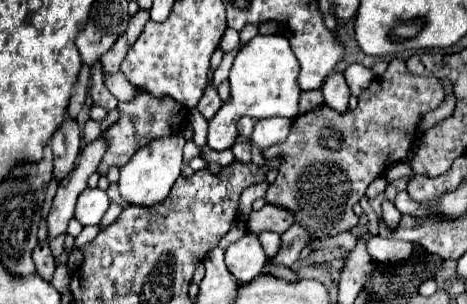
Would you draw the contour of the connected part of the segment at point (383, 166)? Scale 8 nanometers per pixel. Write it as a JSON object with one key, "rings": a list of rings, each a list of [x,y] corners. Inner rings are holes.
{"rings":[[[401,58],[391,60],[385,74],[377,76],[369,84],[369,88],[359,96],[359,106],[355,110],[337,114],[327,104],[317,106],[315,110],[301,114],[293,120],[291,132],[285,142],[279,142],[263,152],[265,158],[283,156],[281,170],[275,182],[267,188],[265,200],[269,204],[277,204],[295,212],[297,222],[305,224],[313,232],[313,238],[327,238],[327,236],[335,236],[339,232],[355,228],[359,222],[359,216],[355,216],[353,204],[357,204],[365,196],[367,186],[375,178],[387,172],[393,164],[407,160],[419,120],[427,112],[435,110],[443,102],[443,98],[445,98],[445,92],[437,78],[411,76],[405,68],[405,60]]]}

